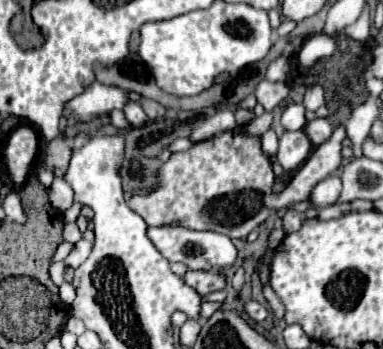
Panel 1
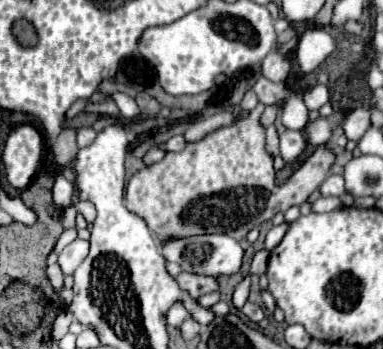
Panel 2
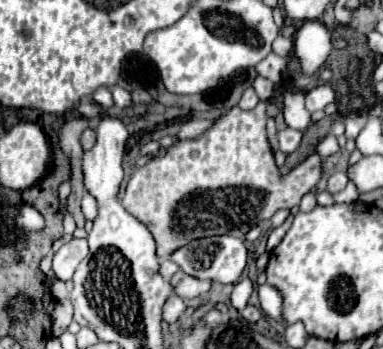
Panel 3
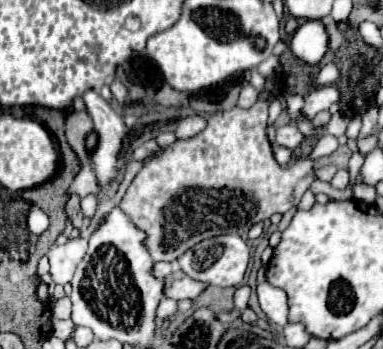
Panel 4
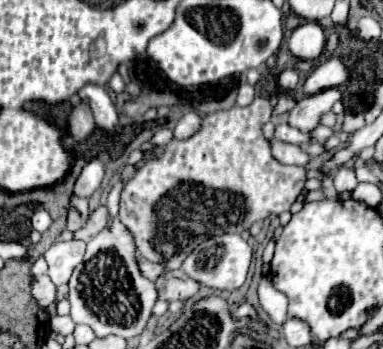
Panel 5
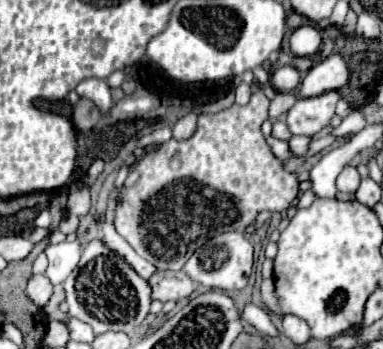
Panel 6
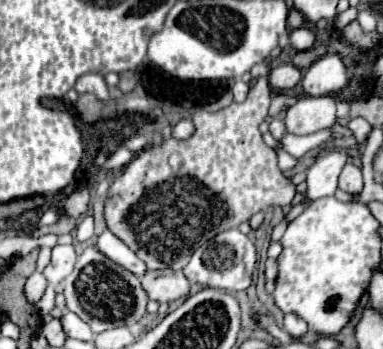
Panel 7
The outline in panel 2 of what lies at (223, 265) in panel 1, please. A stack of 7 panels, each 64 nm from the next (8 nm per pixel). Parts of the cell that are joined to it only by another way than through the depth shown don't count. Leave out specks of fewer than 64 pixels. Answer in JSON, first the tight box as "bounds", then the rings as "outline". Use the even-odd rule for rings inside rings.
{"bounds":[162,234,244,278],"outline":[[[204,234],[204,236],[190,236],[188,240],[172,240],[162,246],[162,254],[166,260],[180,264],[184,272],[220,278],[220,276],[234,276],[236,272],[240,272],[244,248],[240,246],[238,240],[230,238],[228,234]]]}

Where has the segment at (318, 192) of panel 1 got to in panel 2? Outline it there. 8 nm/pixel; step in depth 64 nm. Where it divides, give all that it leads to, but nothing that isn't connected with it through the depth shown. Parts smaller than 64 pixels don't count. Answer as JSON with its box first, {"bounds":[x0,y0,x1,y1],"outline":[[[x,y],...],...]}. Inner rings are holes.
{"bounds":[320,174,344,196],"outline":[[[340,174],[328,176],[320,186],[322,196],[342,196],[344,194],[344,178]]]}

